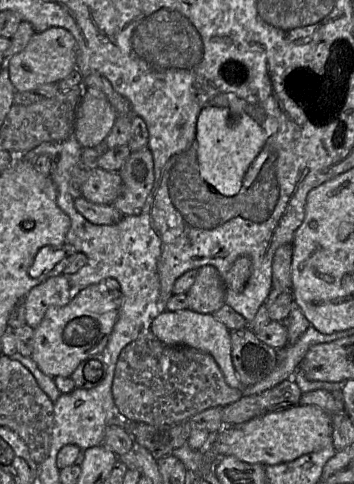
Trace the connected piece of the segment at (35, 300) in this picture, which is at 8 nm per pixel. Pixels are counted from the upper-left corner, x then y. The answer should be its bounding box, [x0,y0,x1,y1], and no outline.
[24,275,74,329]

